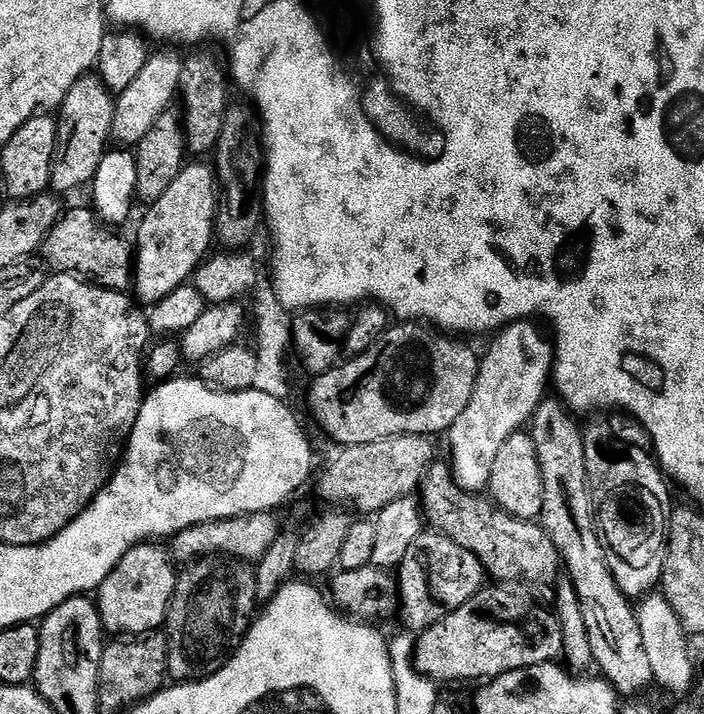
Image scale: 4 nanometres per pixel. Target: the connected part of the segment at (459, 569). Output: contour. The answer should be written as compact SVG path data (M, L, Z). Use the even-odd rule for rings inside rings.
M425 530L406 550L398 569L400 585L401 620L412 634L424 632L434 622L446 618L454 610L466 606L486 584L486 568L476 552L465 552L461 544L456 544L448 536L435 530Z

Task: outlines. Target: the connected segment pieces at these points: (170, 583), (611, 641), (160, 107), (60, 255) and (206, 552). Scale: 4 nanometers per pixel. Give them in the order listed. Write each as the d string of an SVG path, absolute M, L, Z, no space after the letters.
M141 542L133 546L96 589L96 609L100 612L105 633L120 632L116 634L124 638L139 638L157 631L167 621L168 607L176 592L178 568L175 568L173 557L158 545Z
M545 398L534 410L530 421L530 435L538 450L542 470L542 510L538 520L545 534L559 552L563 571L571 580L586 618L590 646L594 650L599 675L607 680L617 693L632 698L643 688L653 687L650 657L642 644L642 630L636 621L636 608L618 586L608 565L608 552L596 526L596 508L592 504L592 486L588 482L584 433L576 425L577 417L559 398Z
M164 50L168 52L156 52L153 51L151 55L148 57L148 61L146 62L146 66L142 66L142 71L138 74L138 78L134 78L134 83L130 85L127 90L122 90L118 93L118 95L115 97L116 105L114 106L114 126L112 127L112 140L115 141L115 143L120 143L117 145L120 146L135 146L142 142L142 138L146 138L146 134L150 134L150 129L154 127L154 122L158 122L158 118L160 115L166 111L169 111L173 107L172 99L175 101L177 99L179 90L180 90L180 79L182 78L182 70L184 69L184 61L181 59L181 57L178 55L175 56L175 51L172 50Z
M91 207L72 208L63 213L44 240L43 259L56 274L75 274L87 278L102 288L127 293L134 284L134 248L116 232L107 232Z
M249 512L247 516L235 516L190 526L171 537L171 555L177 561L184 560L183 562L195 562L210 556L226 556L234 560L258 562L281 534L282 525L274 517L272 512Z

